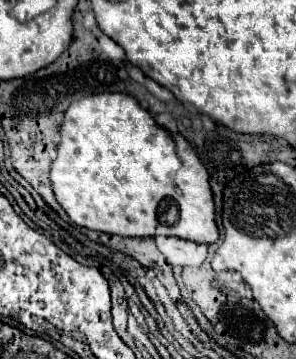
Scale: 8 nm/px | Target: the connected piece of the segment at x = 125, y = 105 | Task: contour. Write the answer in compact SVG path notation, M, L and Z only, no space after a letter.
M99 93L99 95L87 97L87 99L79 99L77 103L71 103L65 111L59 133L61 133L61 143L57 147L57 157L49 171L49 181L51 181L53 193L57 197L57 203L63 207L63 211L69 215L69 219L75 225L81 225L81 227L87 227L93 231L111 233L111 235L121 235L121 237L171 235L171 237L179 237L179 239L187 239L187 241L195 241L195 243L215 243L219 239L219 229L215 225L213 193L209 187L209 173L207 173L205 165L201 163L201 159L193 151L193 147L179 133L171 133L171 131L163 129L161 125L157 125L155 119L145 109L141 109L141 105L131 95L127 95L127 93Z

